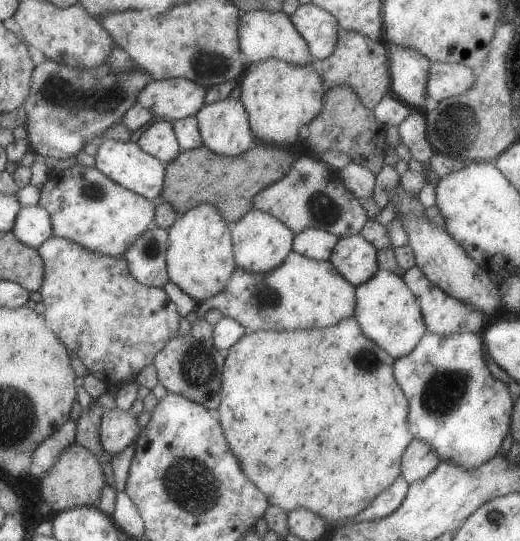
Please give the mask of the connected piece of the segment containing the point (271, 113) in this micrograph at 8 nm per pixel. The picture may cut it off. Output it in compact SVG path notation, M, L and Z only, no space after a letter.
M267 59L249 67L239 86L240 101L249 115L251 130L259 142L277 147L293 146L300 139L299 128L308 126L324 107L326 89L322 76L311 63L301 66Z

